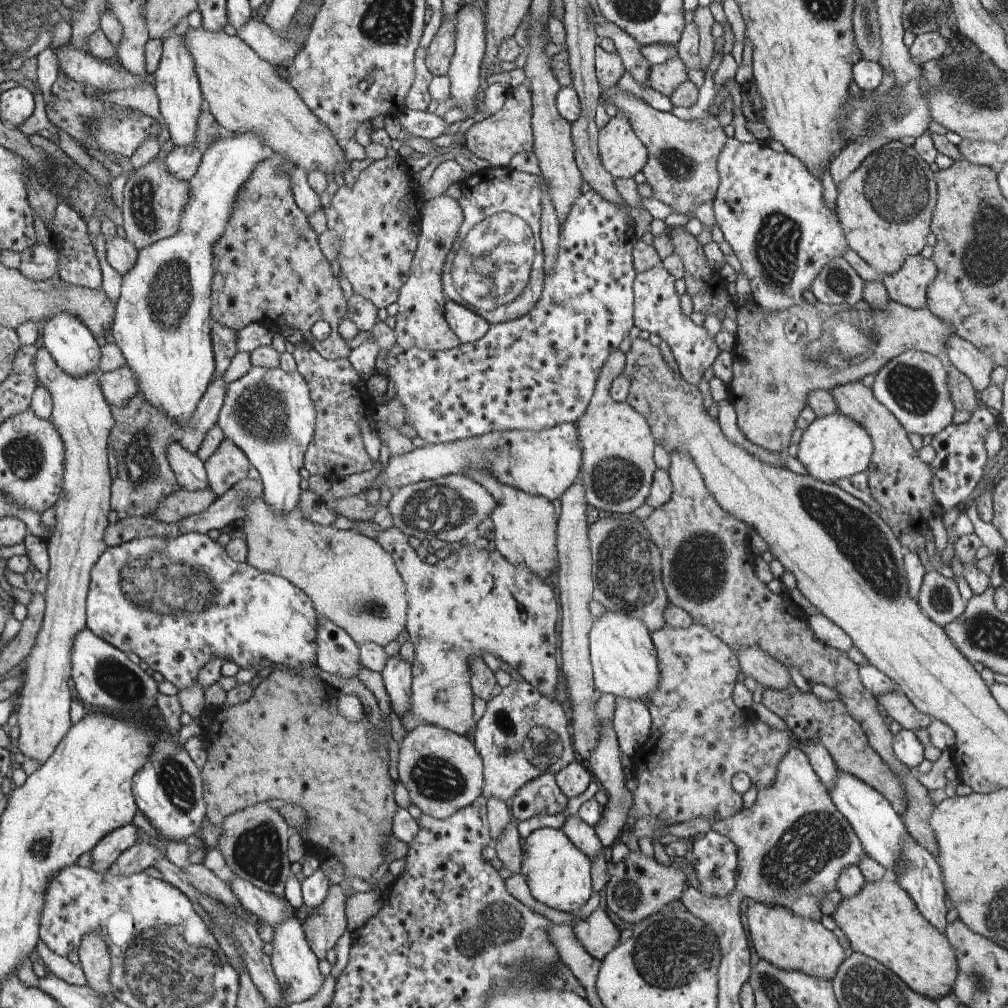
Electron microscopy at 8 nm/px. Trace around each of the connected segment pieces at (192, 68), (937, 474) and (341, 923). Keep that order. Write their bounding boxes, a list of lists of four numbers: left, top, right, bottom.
[[153,20,202,148],[931,405,998,511],[302,884,347,960]]

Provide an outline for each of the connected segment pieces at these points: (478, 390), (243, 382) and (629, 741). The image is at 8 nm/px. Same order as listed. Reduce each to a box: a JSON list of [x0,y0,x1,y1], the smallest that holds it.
[[386,190,637,444],[216,366,316,514],[612,697,651,759]]

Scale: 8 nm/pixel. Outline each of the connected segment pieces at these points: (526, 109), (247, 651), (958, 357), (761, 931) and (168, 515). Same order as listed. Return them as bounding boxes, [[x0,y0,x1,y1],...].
[[464,84,535,172],[87,532,319,690],[946,333,996,392],[746,903,844,981],[153,488,217,524]]

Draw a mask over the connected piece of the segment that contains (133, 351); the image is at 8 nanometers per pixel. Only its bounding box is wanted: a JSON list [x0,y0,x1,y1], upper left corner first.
[109,133,267,430]

